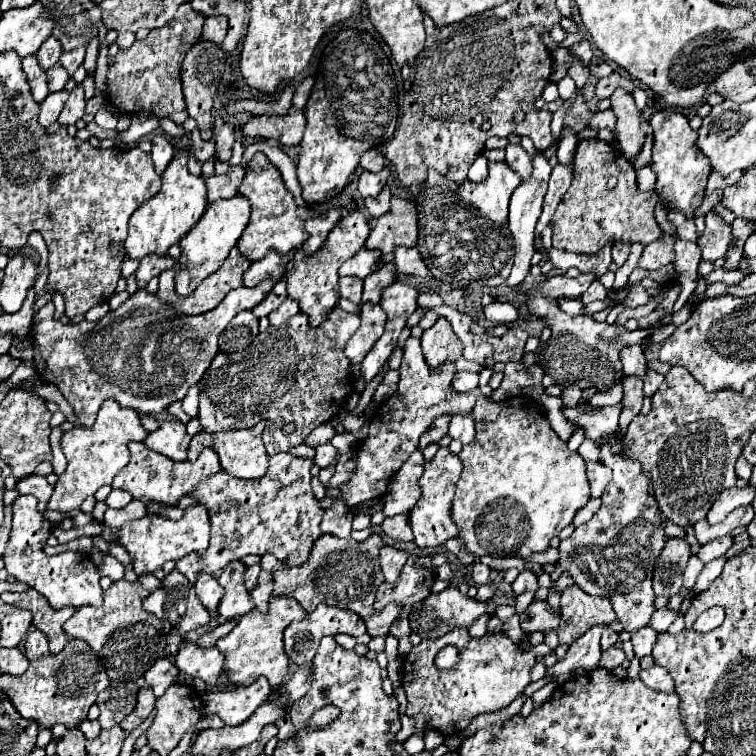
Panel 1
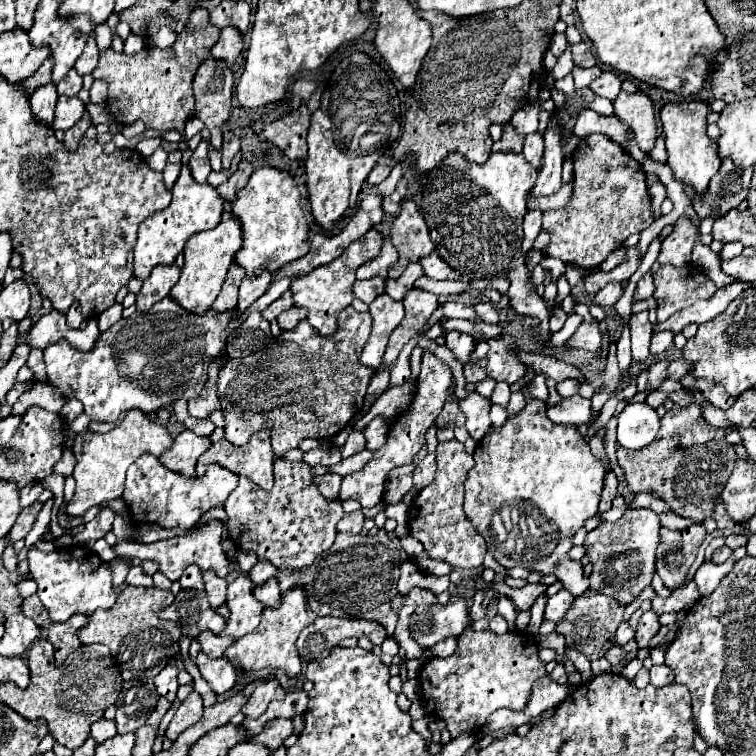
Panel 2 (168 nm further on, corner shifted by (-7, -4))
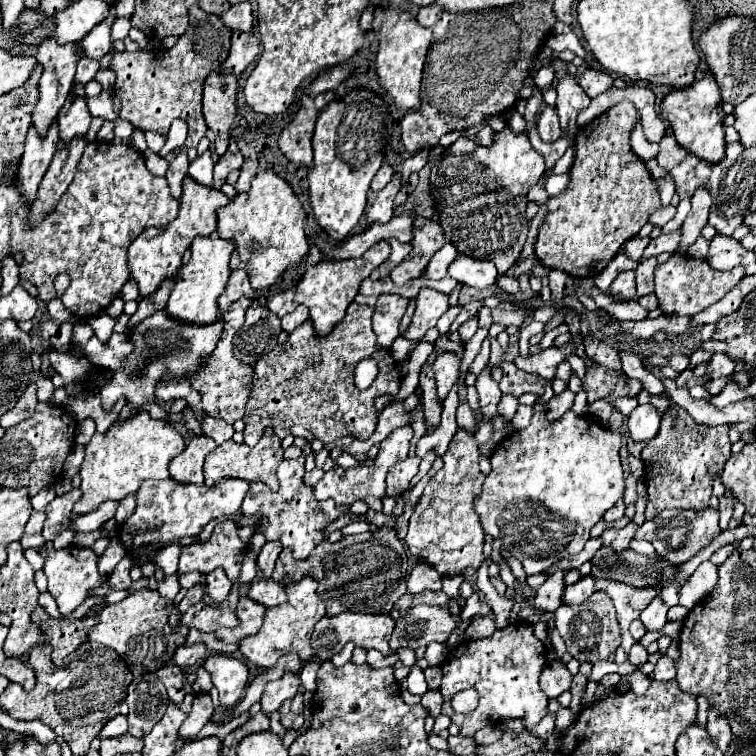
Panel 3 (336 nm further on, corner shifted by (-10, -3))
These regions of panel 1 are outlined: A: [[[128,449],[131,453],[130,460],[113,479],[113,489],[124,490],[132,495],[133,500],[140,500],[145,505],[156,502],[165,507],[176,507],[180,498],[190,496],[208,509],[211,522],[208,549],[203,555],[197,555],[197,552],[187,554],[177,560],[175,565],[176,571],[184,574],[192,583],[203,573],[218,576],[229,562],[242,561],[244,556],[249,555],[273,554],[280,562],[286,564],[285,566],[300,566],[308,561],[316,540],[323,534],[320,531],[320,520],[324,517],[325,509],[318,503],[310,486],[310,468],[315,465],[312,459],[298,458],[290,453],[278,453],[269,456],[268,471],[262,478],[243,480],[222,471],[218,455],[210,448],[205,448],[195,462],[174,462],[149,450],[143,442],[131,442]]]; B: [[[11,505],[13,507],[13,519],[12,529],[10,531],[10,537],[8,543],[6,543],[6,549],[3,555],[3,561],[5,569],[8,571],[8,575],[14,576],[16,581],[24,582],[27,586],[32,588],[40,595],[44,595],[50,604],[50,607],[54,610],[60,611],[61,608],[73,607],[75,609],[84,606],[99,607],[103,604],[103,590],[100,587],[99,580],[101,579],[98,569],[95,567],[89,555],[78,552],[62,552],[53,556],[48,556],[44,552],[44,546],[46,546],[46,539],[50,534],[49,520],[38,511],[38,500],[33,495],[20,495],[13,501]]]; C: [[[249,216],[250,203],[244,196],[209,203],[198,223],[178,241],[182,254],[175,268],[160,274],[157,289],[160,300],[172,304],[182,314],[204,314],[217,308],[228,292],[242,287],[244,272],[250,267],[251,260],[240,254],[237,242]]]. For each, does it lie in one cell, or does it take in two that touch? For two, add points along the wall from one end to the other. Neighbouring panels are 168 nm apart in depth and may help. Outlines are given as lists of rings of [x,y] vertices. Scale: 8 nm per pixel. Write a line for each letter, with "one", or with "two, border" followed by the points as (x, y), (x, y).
A: two, border (221, 471), (205, 478), (188, 495)
B: one
C: two, border (236, 247), (189, 295), (179, 296), (173, 289), (172, 279), (176, 266)

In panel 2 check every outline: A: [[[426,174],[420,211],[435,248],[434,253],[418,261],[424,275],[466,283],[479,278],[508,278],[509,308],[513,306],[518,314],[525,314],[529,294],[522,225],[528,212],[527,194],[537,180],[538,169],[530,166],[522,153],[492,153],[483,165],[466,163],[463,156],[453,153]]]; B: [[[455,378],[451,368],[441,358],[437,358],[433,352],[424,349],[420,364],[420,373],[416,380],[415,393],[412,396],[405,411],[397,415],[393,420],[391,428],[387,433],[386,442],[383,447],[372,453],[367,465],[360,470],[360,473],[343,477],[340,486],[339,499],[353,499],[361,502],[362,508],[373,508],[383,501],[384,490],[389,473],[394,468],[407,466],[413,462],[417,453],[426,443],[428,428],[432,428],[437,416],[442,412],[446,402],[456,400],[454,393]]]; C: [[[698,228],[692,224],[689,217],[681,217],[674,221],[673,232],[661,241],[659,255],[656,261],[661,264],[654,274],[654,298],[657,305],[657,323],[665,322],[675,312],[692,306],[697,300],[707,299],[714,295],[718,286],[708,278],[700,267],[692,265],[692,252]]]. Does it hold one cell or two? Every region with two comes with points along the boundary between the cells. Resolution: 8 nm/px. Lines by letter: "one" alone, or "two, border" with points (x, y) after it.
A: two, border (434, 253), (452, 269), (472, 279)
B: one
C: two, border (691, 264), (689, 263), (681, 267), (670, 263), (661, 265)

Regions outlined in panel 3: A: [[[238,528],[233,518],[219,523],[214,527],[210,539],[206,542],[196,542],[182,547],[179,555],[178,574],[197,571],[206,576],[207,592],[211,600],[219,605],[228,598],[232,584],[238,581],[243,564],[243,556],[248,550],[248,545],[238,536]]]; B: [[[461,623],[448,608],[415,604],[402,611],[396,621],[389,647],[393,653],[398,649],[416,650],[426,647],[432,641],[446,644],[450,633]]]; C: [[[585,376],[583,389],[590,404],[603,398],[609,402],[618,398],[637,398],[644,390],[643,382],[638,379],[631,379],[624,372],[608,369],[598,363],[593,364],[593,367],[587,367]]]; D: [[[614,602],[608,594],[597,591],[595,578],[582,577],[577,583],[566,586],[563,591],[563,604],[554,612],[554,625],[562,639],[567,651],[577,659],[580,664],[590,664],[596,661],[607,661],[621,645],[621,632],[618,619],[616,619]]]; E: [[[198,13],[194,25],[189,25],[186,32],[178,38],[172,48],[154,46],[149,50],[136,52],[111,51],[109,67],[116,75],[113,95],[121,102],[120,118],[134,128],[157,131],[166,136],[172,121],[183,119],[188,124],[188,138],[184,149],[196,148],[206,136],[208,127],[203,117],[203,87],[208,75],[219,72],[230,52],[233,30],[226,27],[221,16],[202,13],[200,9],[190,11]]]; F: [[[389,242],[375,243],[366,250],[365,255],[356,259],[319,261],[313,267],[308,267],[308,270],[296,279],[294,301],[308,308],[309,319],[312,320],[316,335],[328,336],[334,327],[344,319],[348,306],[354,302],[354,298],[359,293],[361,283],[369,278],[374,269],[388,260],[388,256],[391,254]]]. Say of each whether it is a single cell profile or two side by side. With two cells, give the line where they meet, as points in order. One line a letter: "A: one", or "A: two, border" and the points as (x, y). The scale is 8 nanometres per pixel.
A: two, border (204, 575), (219, 567), (233, 583)
B: one
C: one
D: two, border (597, 591), (576, 605), (562, 604)
E: one
F: one

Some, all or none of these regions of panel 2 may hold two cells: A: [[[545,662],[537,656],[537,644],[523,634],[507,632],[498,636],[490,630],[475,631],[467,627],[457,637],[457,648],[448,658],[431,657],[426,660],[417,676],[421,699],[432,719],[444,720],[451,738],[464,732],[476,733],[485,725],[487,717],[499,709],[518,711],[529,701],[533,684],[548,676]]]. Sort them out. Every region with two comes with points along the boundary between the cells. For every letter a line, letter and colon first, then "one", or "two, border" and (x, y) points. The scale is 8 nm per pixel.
A: one

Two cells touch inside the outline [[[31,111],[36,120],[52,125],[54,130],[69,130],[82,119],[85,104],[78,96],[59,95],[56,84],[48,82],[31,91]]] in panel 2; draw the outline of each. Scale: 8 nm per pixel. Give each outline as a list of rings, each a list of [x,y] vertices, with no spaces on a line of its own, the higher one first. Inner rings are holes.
[[[52,82],[43,84],[43,86],[39,86],[39,88],[31,91],[31,95],[29,96],[30,108],[35,119],[44,124],[52,125],[56,102],[59,96],[56,84]]]
[[[60,95],[56,102],[52,127],[54,130],[69,130],[73,124],[82,119],[85,104],[77,98],[78,96]]]

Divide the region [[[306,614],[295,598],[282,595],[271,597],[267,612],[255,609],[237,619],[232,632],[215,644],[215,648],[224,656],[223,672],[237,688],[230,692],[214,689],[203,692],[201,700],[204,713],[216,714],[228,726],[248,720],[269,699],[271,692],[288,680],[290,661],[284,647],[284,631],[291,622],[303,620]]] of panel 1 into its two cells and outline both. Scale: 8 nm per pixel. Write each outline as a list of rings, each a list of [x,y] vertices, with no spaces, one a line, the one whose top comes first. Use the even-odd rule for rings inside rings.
[[[282,595],[271,597],[267,612],[262,613],[255,609],[237,619],[232,632],[215,644],[215,648],[224,656],[223,672],[230,683],[237,687],[249,686],[260,676],[265,676],[273,690],[283,685],[288,680],[290,666],[283,642],[284,631],[291,622],[303,620],[306,614],[306,610],[295,598]]]
[[[260,676],[249,686],[239,686],[230,692],[208,689],[201,694],[203,711],[216,714],[225,725],[236,726],[248,720],[269,699],[272,691],[265,676]]]

